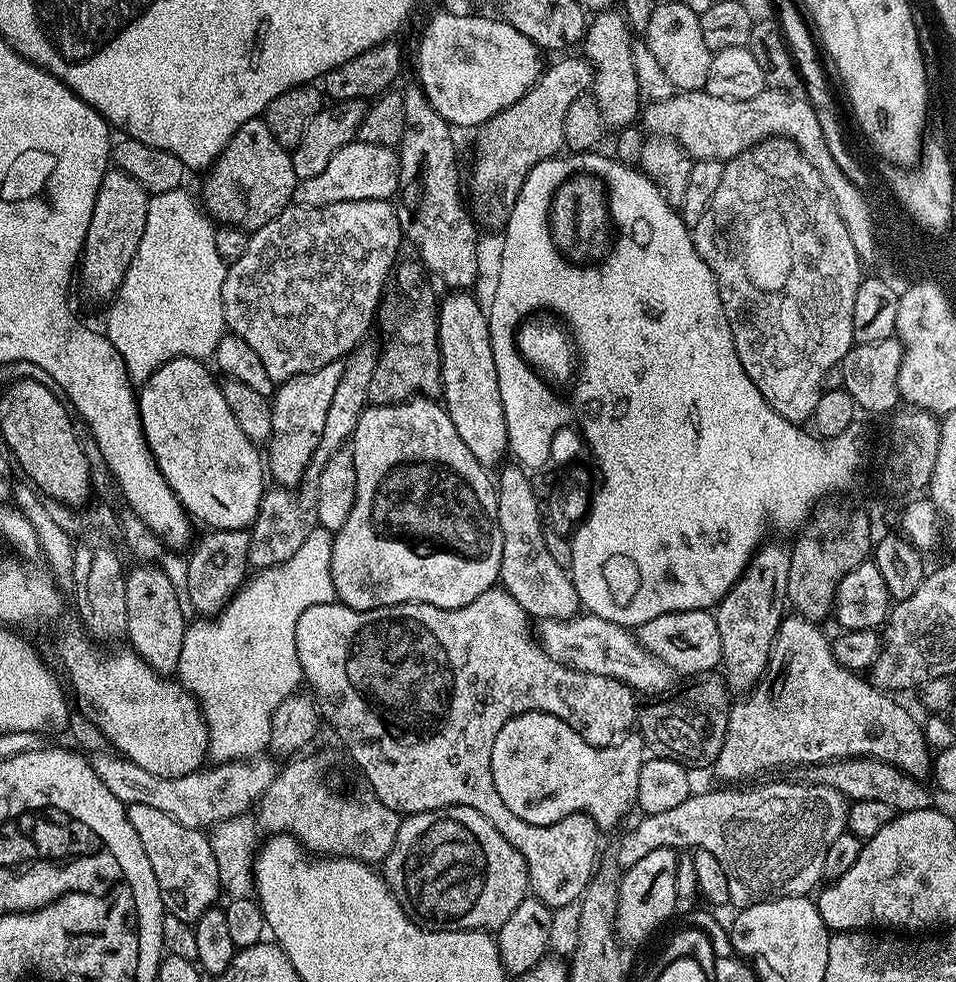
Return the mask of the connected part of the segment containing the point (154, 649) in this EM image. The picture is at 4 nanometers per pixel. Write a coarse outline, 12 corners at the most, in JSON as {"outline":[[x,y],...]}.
{"outline":[[155,563],[127,569],[127,643],[176,672],[186,618]]}

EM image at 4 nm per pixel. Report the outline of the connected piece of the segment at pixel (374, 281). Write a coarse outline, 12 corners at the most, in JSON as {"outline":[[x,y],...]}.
{"outline":[[387,200],[289,206],[222,282],[273,382],[365,339],[402,245]]}

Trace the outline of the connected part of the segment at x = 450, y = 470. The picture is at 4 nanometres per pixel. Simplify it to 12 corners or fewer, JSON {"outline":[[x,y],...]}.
{"outline":[[443,403],[352,431],[336,600],[461,608],[499,581],[489,469]]}

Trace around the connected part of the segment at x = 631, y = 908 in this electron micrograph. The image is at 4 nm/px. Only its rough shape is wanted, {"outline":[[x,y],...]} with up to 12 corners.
{"outline":[[650,850],[619,877],[616,935],[640,944],[678,907],[678,852]]}

